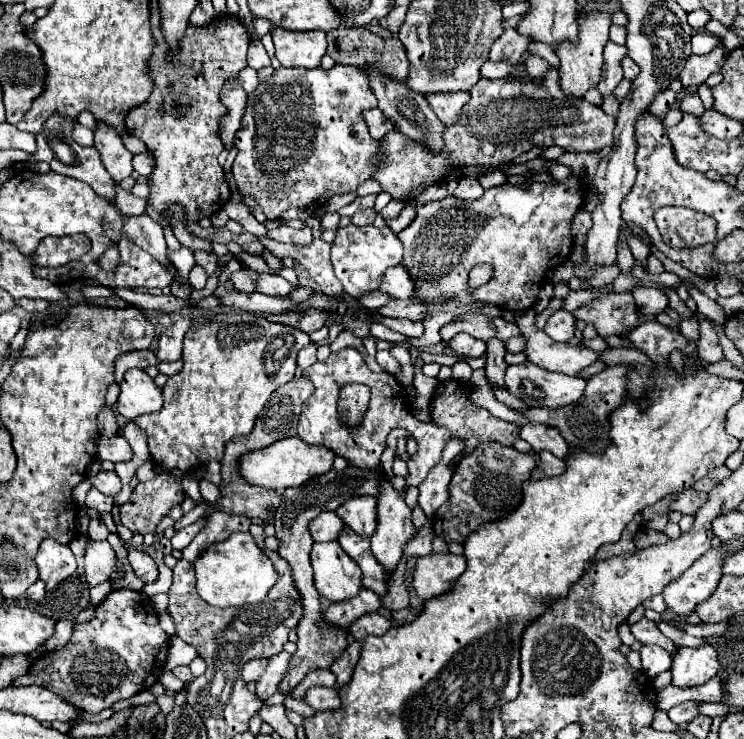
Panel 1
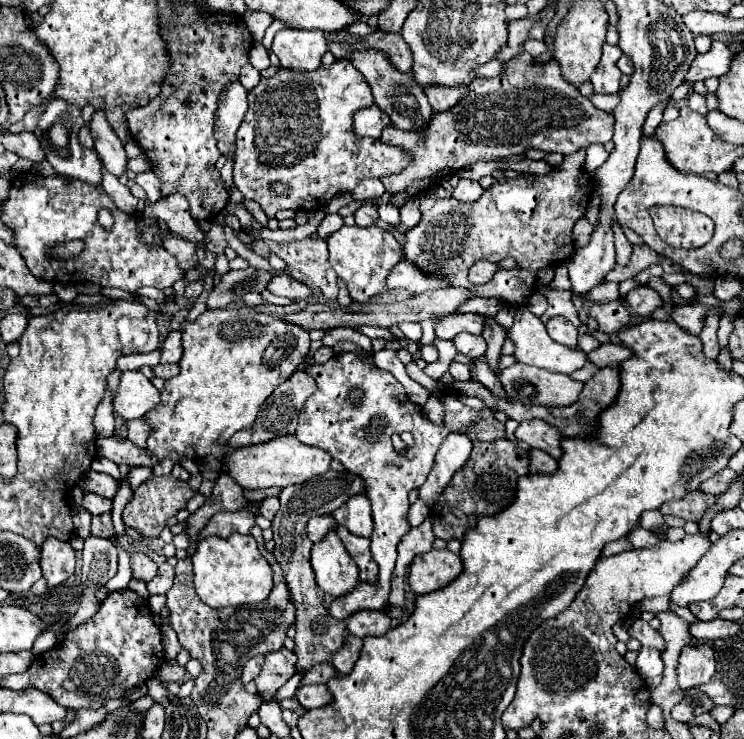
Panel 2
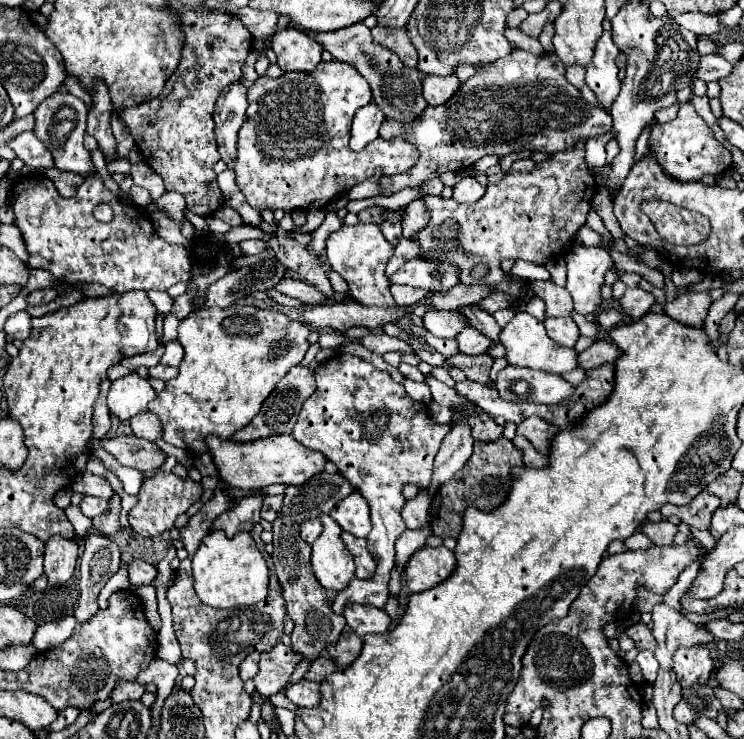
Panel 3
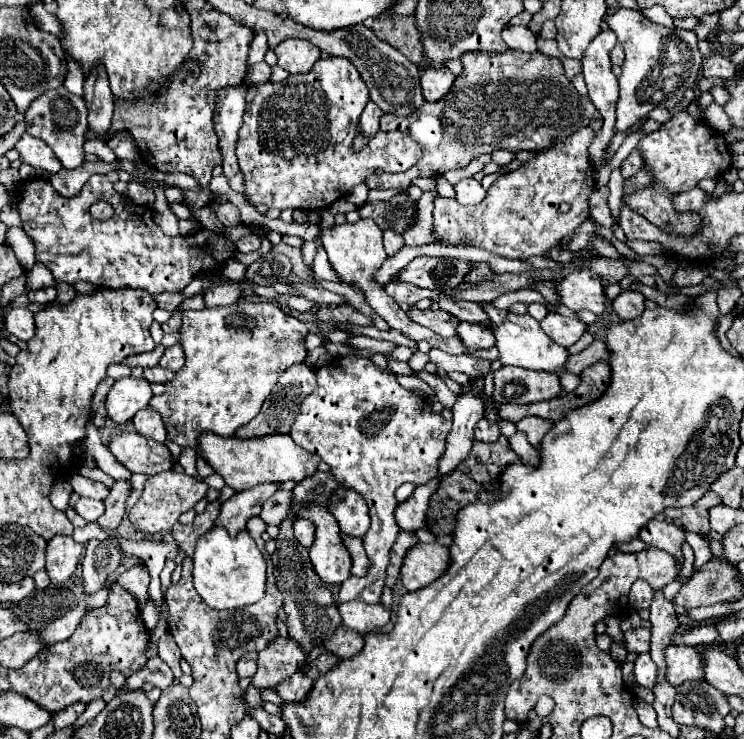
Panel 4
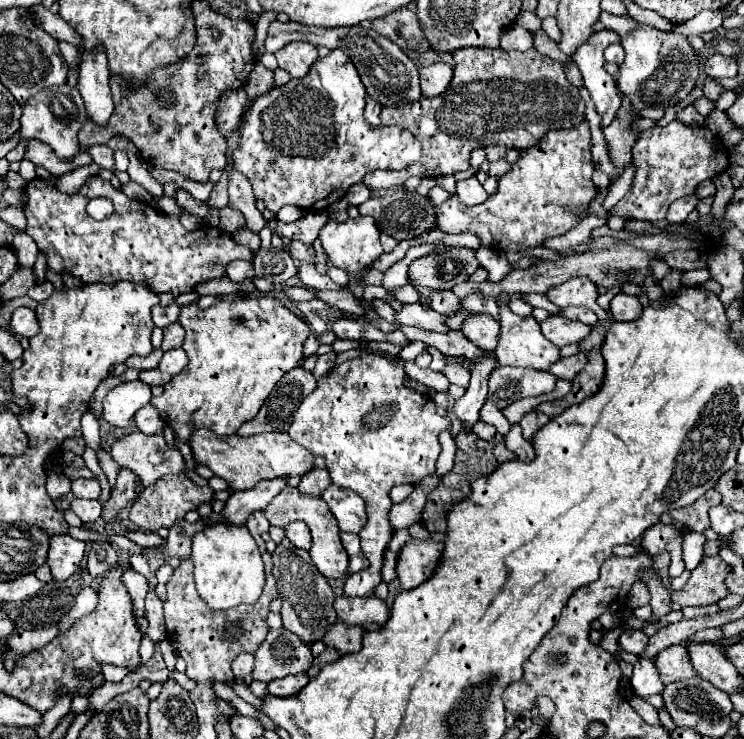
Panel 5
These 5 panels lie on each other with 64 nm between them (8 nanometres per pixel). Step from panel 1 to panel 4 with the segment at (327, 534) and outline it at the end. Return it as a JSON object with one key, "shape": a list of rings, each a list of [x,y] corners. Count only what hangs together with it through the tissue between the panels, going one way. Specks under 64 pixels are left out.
{"shape":[[[298,518],[298,520],[294,522],[294,536],[296,536],[298,542],[304,544],[306,548],[310,548],[310,544],[314,542],[314,534],[316,534],[316,530],[314,530],[314,526],[312,526],[310,520]]]}

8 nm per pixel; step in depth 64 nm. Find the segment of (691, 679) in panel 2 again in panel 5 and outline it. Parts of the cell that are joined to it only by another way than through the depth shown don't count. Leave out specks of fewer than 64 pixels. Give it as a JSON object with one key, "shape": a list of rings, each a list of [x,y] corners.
{"shape":[[[676,644],[672,648],[666,648],[664,652],[660,652],[656,656],[654,664],[656,664],[656,668],[660,672],[660,680],[664,684],[674,684],[678,680],[696,676],[692,662],[688,662],[686,644]]]}

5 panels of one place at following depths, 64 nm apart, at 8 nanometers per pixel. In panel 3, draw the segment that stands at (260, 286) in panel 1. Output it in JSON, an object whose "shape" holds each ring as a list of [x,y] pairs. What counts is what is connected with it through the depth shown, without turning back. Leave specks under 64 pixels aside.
{"shape":[[[292,278],[280,280],[280,284],[276,284],[274,290],[278,290],[280,294],[286,294],[286,296],[290,296],[290,298],[296,298],[296,300],[300,300],[300,302],[306,304],[306,306],[320,304],[320,302],[324,300],[324,294],[322,294],[320,290],[312,288],[312,286],[306,284],[306,282],[292,280]]]}

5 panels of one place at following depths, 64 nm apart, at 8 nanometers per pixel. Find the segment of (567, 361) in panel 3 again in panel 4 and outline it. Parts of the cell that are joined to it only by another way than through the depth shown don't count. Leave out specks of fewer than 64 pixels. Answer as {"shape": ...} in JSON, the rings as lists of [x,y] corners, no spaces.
{"shape":[[[508,314],[506,320],[494,330],[496,336],[496,346],[500,350],[500,360],[504,366],[520,366],[520,368],[528,368],[528,370],[544,370],[544,372],[564,372],[564,364],[568,364],[568,356],[570,352],[548,340],[548,336],[544,336],[540,324],[524,314]]]}

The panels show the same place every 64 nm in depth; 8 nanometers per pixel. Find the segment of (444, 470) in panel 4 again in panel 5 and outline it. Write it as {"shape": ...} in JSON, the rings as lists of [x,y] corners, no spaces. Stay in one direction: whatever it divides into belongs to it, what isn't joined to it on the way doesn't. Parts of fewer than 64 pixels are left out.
{"shape":[[[490,356],[474,360],[470,386],[466,388],[466,394],[454,404],[454,416],[462,422],[464,430],[472,430],[472,426],[480,420],[480,408],[484,406],[488,392],[488,376],[494,368],[496,360]]]}

